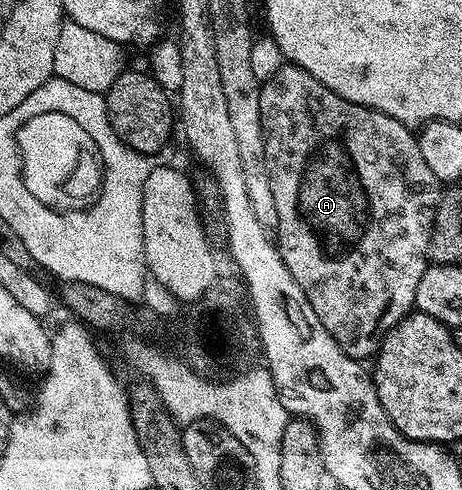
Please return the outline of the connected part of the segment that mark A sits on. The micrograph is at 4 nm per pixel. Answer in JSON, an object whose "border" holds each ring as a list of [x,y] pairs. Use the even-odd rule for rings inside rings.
{"border":[[[287,63],[281,69],[277,69],[273,77],[262,80],[259,100],[261,101],[261,129],[265,137],[265,169],[269,173],[269,189],[273,192],[273,201],[277,205],[277,217],[279,218],[277,246],[281,257],[289,273],[293,273],[293,281],[301,285],[309,305],[313,305],[313,313],[317,313],[321,325],[329,329],[333,341],[337,341],[337,345],[341,345],[341,349],[349,357],[360,361],[367,361],[367,358],[370,360],[383,344],[384,337],[406,315],[410,315],[414,308],[421,273],[425,273],[425,269],[429,266],[429,252],[433,247],[435,213],[441,202],[441,181],[433,173],[433,169],[425,165],[425,157],[421,157],[418,138],[408,124],[397,121],[380,111],[369,109],[365,105],[345,101],[345,97],[321,85],[317,77],[305,73],[305,69],[301,69],[296,63]]]}

